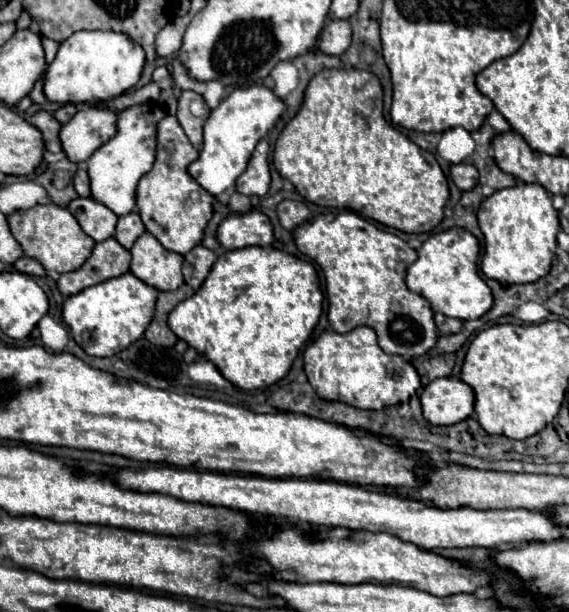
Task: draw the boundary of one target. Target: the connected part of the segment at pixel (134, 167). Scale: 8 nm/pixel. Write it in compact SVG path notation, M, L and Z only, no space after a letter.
M157 102L129 106L119 114L119 132L105 142L87 160L87 172L91 178L91 196L113 210L117 216L125 216L135 210L135 188L143 174L153 168L157 154L157 124L167 116L165 108Z

